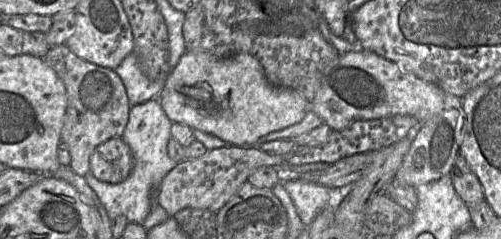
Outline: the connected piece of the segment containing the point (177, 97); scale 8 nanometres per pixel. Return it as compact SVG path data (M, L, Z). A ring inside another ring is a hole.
M186 50L156 99L172 122L215 135L227 144L239 147L257 146L261 137L299 123L308 111L308 102L298 91L272 85L260 62L247 53L219 58L206 52Z

